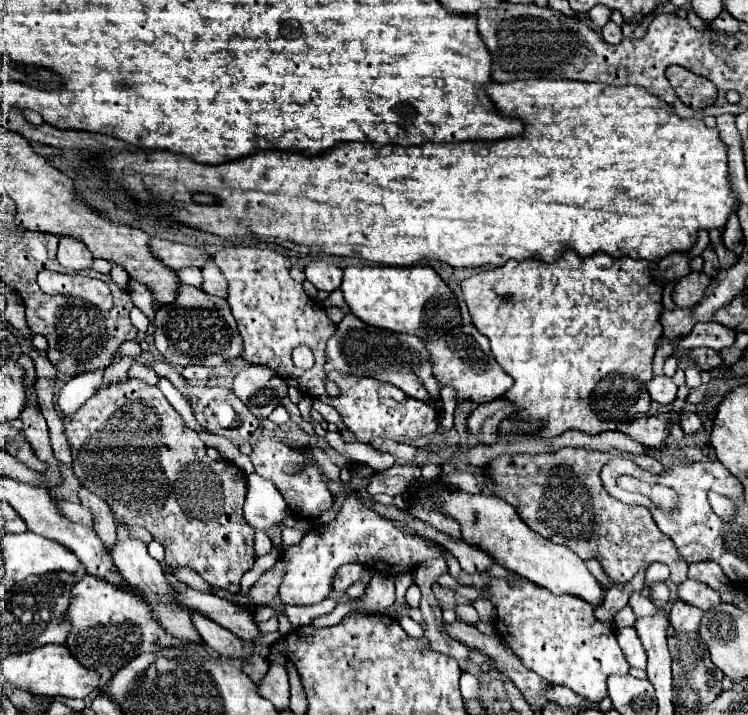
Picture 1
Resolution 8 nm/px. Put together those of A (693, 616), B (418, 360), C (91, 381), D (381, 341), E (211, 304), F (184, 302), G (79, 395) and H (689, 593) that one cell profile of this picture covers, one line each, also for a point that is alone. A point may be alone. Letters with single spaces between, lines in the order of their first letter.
A
B D
C G
E F
H

